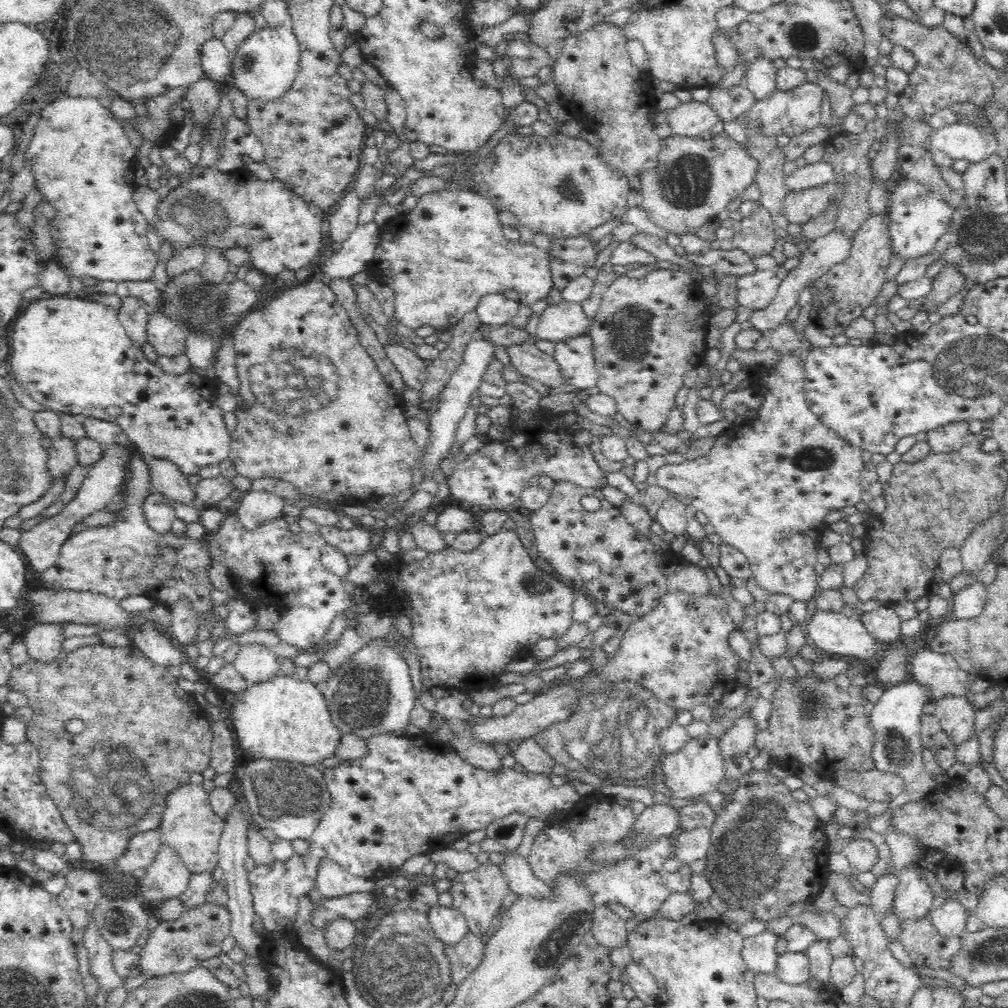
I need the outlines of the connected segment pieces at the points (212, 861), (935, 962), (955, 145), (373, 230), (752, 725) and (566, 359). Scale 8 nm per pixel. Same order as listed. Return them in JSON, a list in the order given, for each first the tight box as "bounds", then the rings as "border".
[{"bounds":[160,782,225,874],"border":[[[189,782],[175,788],[168,796],[164,816],[160,824],[162,842],[166,842],[178,851],[190,872],[210,874],[218,866],[217,844],[225,827],[225,819],[214,812],[209,793],[202,784]]]},{"bounds":[900,915,959,968],"border":[[[928,915],[920,922],[900,922],[900,926],[900,943],[914,965],[945,968],[951,954],[959,947],[959,938],[940,936]]]},{"bounds":[929,122,999,162],"border":[[[956,122],[934,128],[929,142],[932,150],[942,152],[956,161],[965,159],[980,162],[997,153],[999,143],[994,134],[986,134],[976,128]]]},{"bounds":[311,222,379,280],"border":[[[370,222],[366,226],[357,226],[342,244],[338,252],[330,251],[323,256],[317,275],[311,274],[311,280],[329,278],[347,279],[369,268],[379,242],[378,227]]]},{"bounds":[717,718,756,766],"border":[[[750,718],[746,721],[741,720],[728,733],[718,740],[717,750],[724,766],[728,760],[735,757],[744,757],[748,748],[754,746],[754,730],[756,730],[756,721]]]},{"bounds":[553,335,598,391],"border":[[[579,335],[557,342],[556,350],[553,352],[568,384],[586,391],[594,391],[598,384],[598,373],[595,371],[590,345],[590,337]]]}]

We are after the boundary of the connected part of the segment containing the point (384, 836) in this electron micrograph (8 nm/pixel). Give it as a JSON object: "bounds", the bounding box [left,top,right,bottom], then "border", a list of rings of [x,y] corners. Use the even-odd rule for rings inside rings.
{"bounds":[248,734,580,931],"border":[[[382,734],[372,736],[366,739],[365,753],[359,757],[354,757],[350,760],[341,761],[338,766],[325,767],[323,770],[323,776],[327,782],[328,790],[331,794],[331,800],[329,802],[329,809],[322,815],[319,823],[316,825],[312,836],[307,840],[309,849],[306,854],[294,854],[288,858],[288,860],[274,859],[272,864],[258,864],[254,870],[250,870],[248,879],[253,900],[254,914],[260,916],[263,920],[263,926],[265,930],[276,929],[279,931],[286,921],[296,918],[296,910],[298,910],[298,896],[304,894],[306,890],[309,890],[317,883],[317,876],[319,874],[319,868],[321,866],[321,860],[326,858],[331,860],[342,871],[348,872],[355,878],[362,878],[364,880],[377,880],[386,876],[390,876],[391,873],[400,869],[405,861],[415,854],[429,853],[432,849],[448,848],[453,841],[454,837],[464,836],[468,832],[472,832],[478,829],[486,829],[487,826],[496,820],[505,819],[506,816],[512,814],[518,814],[525,816],[528,820],[534,818],[534,820],[545,821],[548,816],[552,814],[561,813],[564,810],[573,808],[578,802],[580,796],[574,791],[570,783],[564,784],[552,784],[549,774],[537,773],[537,772],[517,772],[512,768],[498,767],[497,769],[486,769],[468,764],[461,756],[454,753],[448,744],[444,744],[441,740],[436,740],[432,737],[426,738],[422,734],[418,734],[414,737],[408,735],[399,734]]]}

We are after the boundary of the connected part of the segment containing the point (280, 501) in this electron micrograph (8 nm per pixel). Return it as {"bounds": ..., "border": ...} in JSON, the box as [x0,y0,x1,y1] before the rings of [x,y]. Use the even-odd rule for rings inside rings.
{"bounds":[236,490,285,529],"border":[[[250,490],[240,496],[236,514],[242,524],[253,529],[260,521],[268,520],[270,517],[282,513],[285,502],[285,499],[273,493]]]}

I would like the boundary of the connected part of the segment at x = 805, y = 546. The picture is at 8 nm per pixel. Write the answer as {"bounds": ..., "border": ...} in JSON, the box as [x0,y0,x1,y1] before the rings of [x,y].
{"bounds":[656,354,866,602],"border":[[[788,354],[782,355],[782,366],[780,368],[771,368],[769,376],[762,376],[760,380],[760,388],[766,386],[768,390],[756,390],[757,394],[764,399],[762,408],[758,410],[758,416],[752,424],[733,426],[725,429],[723,435],[718,435],[714,446],[709,450],[708,454],[701,455],[696,459],[685,459],[680,464],[669,464],[660,467],[656,472],[657,483],[676,494],[681,494],[692,500],[692,504],[696,510],[701,510],[708,519],[709,524],[713,526],[714,532],[718,533],[722,542],[736,547],[743,552],[750,564],[751,578],[756,581],[756,585],[766,590],[768,594],[786,594],[793,600],[807,600],[810,602],[813,596],[818,592],[817,582],[819,576],[814,571],[814,566],[818,559],[819,542],[816,540],[815,533],[818,528],[826,528],[824,517],[832,510],[841,510],[845,506],[855,505],[862,497],[866,496],[861,485],[861,476],[864,462],[860,454],[862,451],[855,450],[845,440],[838,438],[821,420],[814,414],[811,414],[807,407],[806,401],[803,399],[803,360],[798,355]]]}

